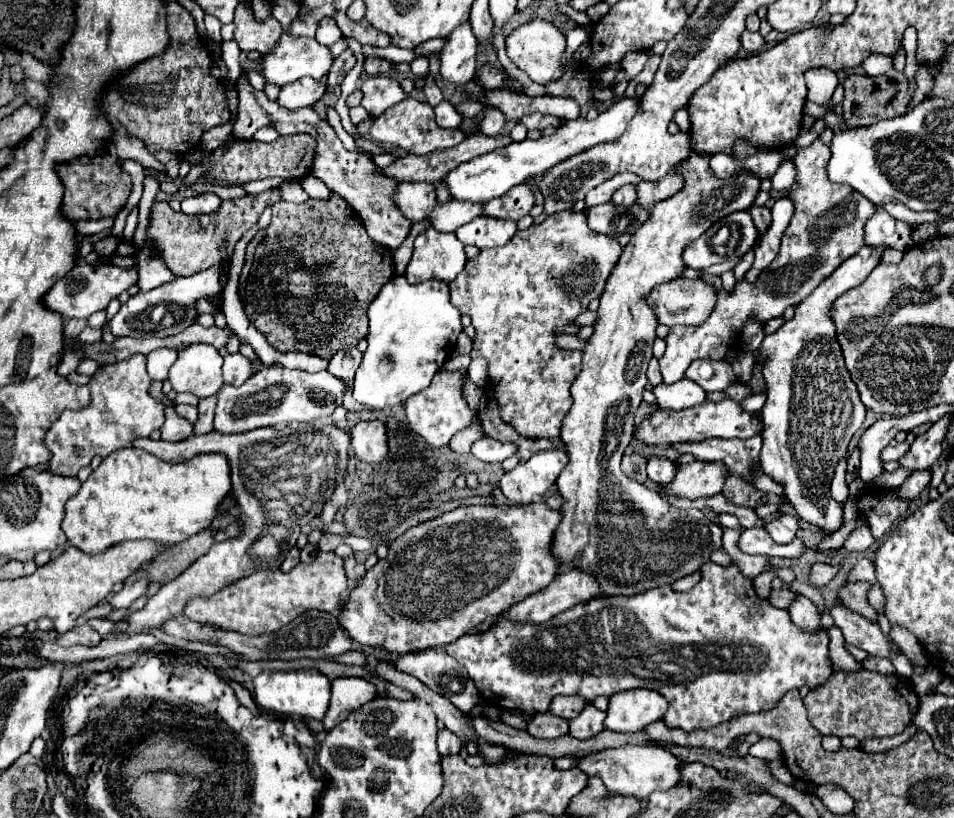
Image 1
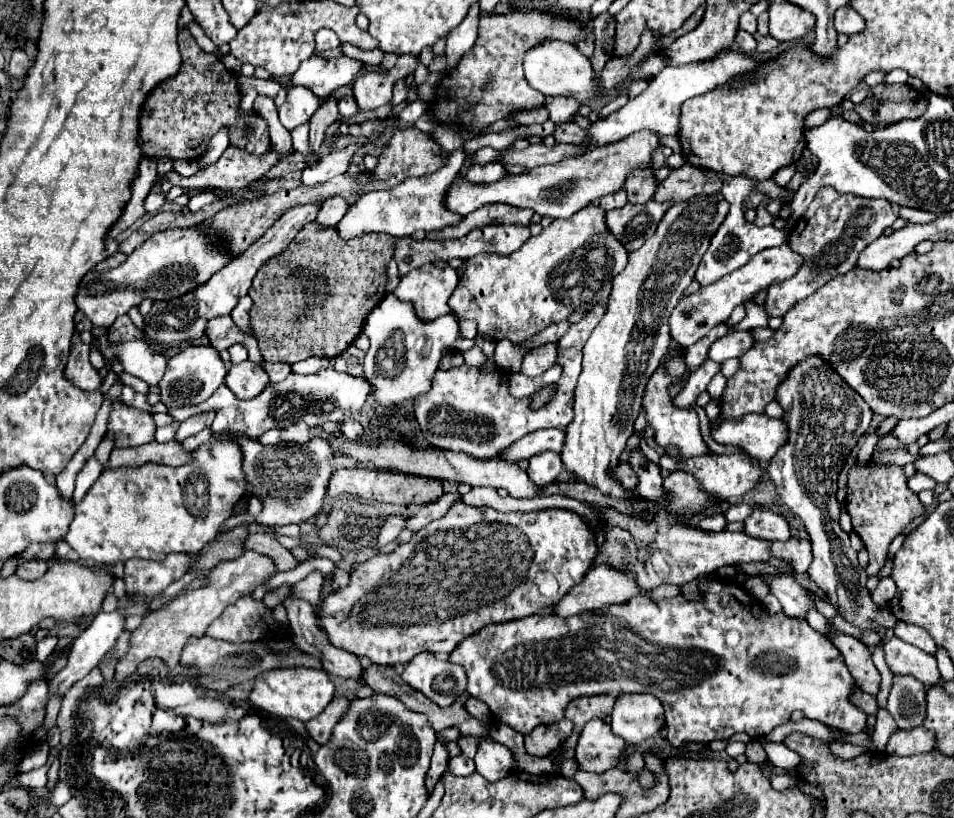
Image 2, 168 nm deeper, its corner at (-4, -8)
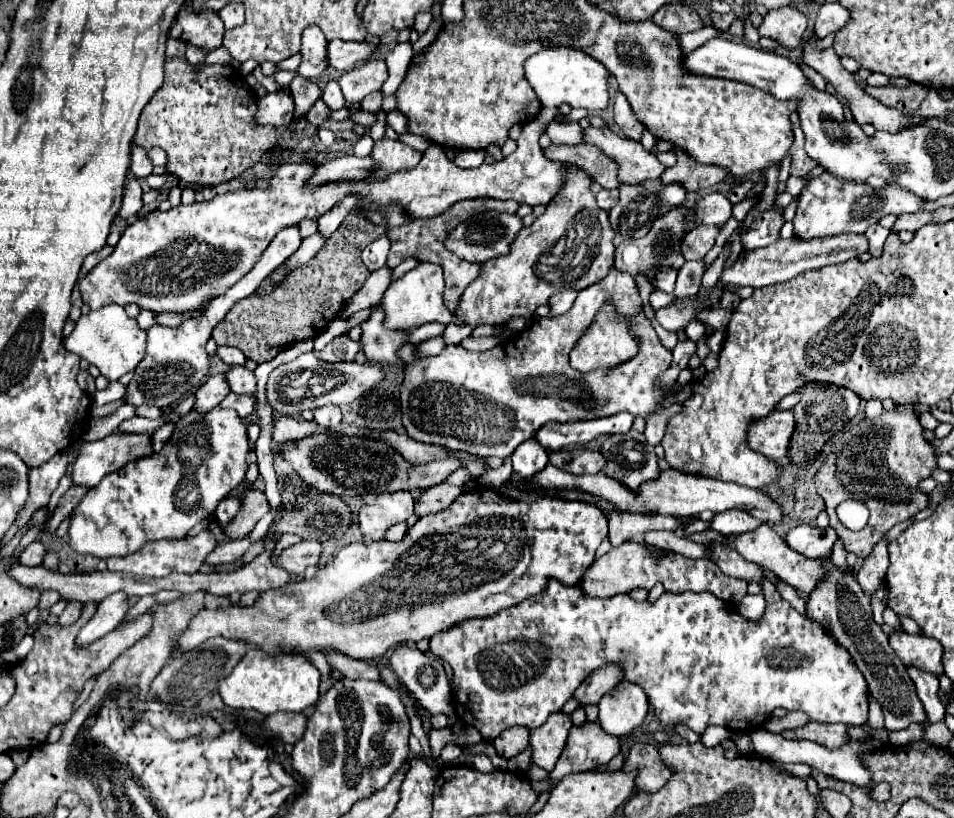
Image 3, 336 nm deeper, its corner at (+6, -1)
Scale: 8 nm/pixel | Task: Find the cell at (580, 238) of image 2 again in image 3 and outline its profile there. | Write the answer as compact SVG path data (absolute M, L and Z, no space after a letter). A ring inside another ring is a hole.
M567 165L565 173L565 189L553 197L553 201L547 205L545 213L537 217L537 221L531 227L523 227L517 239L511 245L511 253L503 257L495 257L493 261L487 261L481 265L481 275L465 289L457 317L467 321L469 325L505 325L511 317L531 317L539 305L547 305L549 297L561 289L575 289L581 291L597 281L601 281L609 269L613 267L613 229L607 221L607 211L599 209L595 203L595 195L591 193L593 179L577 165Z

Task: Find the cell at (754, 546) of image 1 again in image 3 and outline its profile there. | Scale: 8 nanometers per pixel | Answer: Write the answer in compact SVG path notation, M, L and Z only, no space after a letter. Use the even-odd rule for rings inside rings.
M797 525L791 529L787 535L787 545L805 555L805 557L815 557L815 559L825 559L831 555L833 545L835 545L835 531L831 527L819 529L813 525Z

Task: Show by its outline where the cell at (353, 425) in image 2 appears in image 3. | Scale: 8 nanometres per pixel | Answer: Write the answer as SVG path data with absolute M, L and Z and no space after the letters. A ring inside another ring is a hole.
M325 405L313 411L313 419L317 425L325 429L335 429L341 421L341 409L337 405Z

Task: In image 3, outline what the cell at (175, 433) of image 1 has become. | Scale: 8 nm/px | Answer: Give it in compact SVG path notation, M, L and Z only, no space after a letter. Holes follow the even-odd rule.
M217 373L217 375L211 375L199 389L197 389L197 401L195 401L195 407L199 411L205 411L205 409L213 409L217 407L227 395L229 395L229 385L225 381L225 375L223 373Z

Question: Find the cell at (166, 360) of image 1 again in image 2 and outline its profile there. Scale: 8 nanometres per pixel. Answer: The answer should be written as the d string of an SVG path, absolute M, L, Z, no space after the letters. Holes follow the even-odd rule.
M107 336L97 338L97 342L103 356L111 360L117 356L123 364L123 370L145 380L149 386L157 386L159 380L163 378L163 372L167 370L167 358L149 352L149 344L145 340L129 340L123 344L109 344Z

